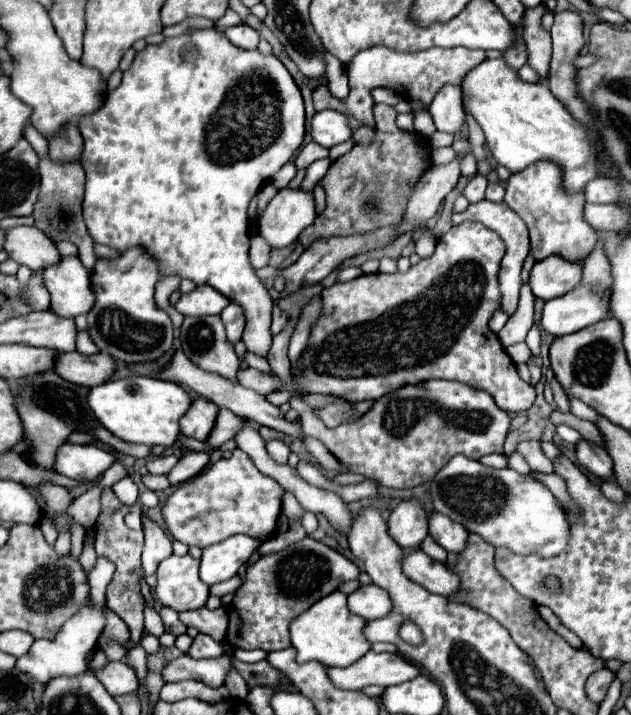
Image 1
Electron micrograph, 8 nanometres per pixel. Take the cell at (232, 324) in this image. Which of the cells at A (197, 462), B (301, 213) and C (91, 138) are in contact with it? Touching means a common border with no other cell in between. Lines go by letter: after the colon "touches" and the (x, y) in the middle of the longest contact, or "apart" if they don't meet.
A: apart
B: apart
C: touches (244, 314)

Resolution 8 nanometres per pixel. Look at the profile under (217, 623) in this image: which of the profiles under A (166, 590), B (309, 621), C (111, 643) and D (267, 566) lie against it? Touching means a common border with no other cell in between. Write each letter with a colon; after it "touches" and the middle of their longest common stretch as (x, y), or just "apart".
A: touches (192, 609)
B: apart
C: apart
D: touches (228, 622)

